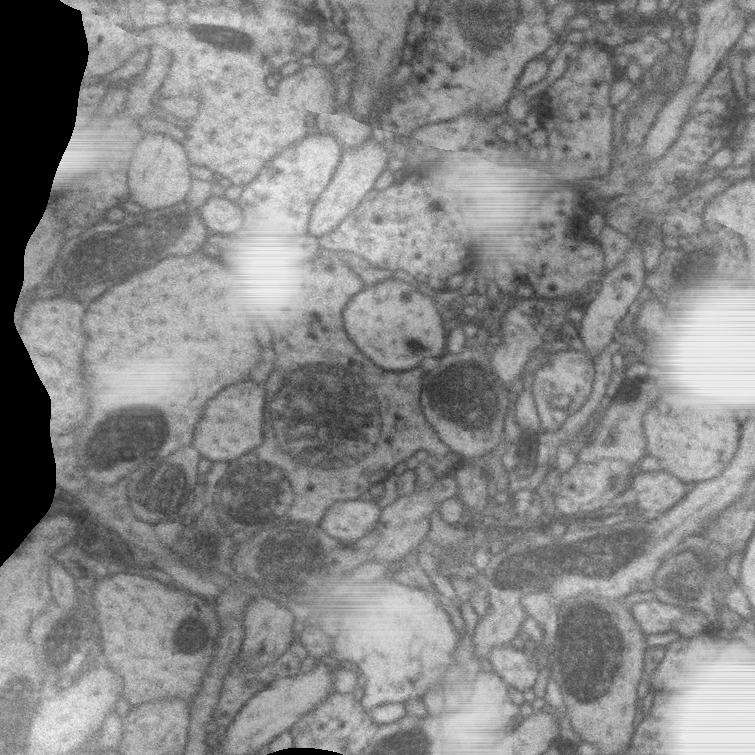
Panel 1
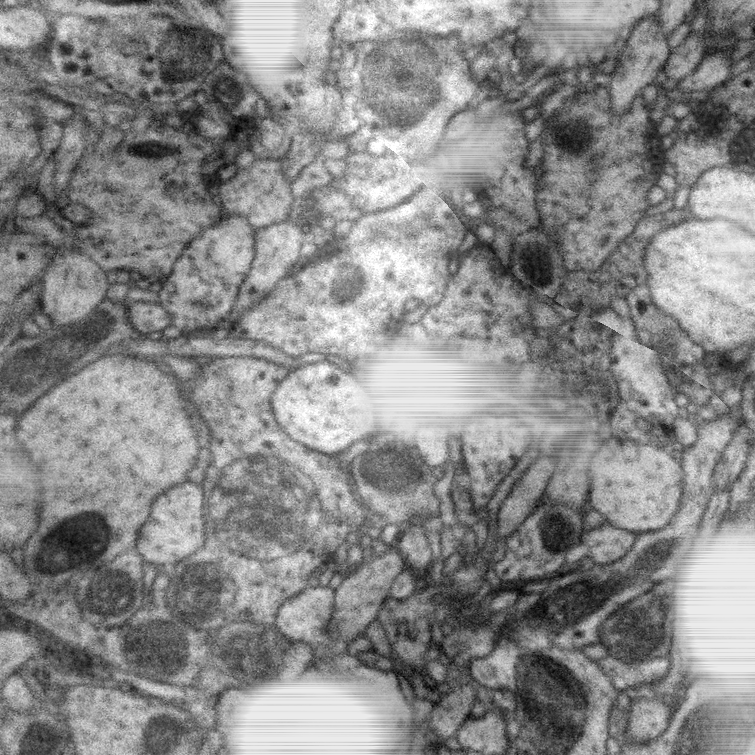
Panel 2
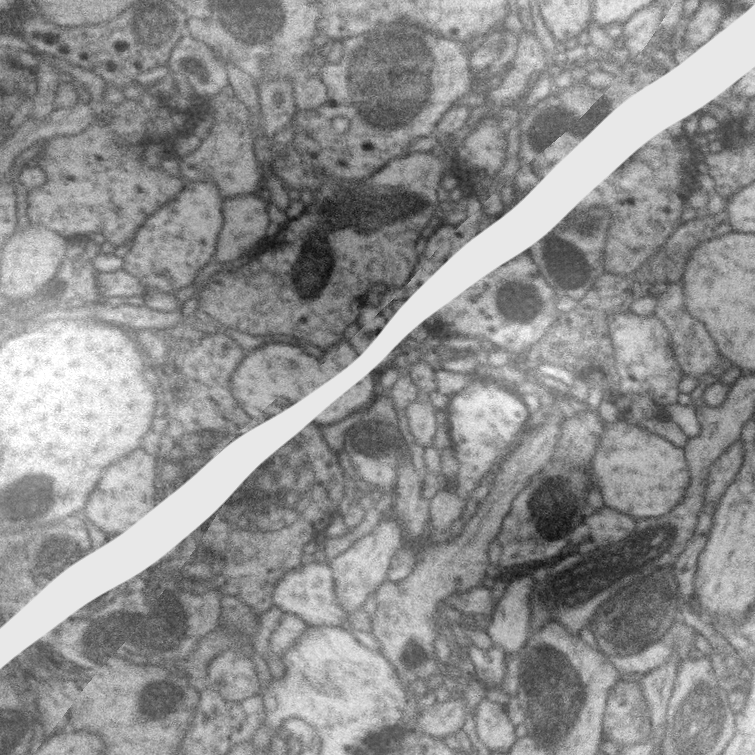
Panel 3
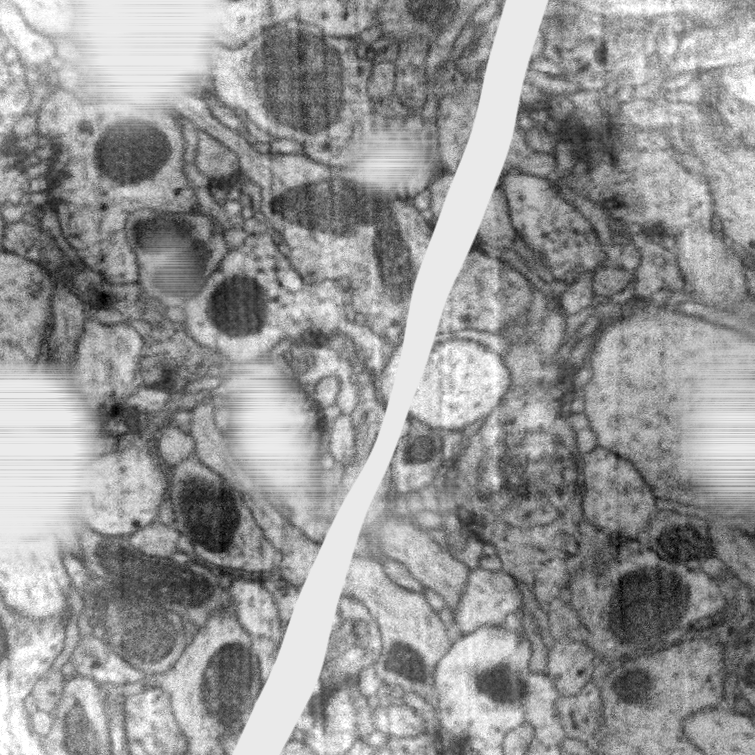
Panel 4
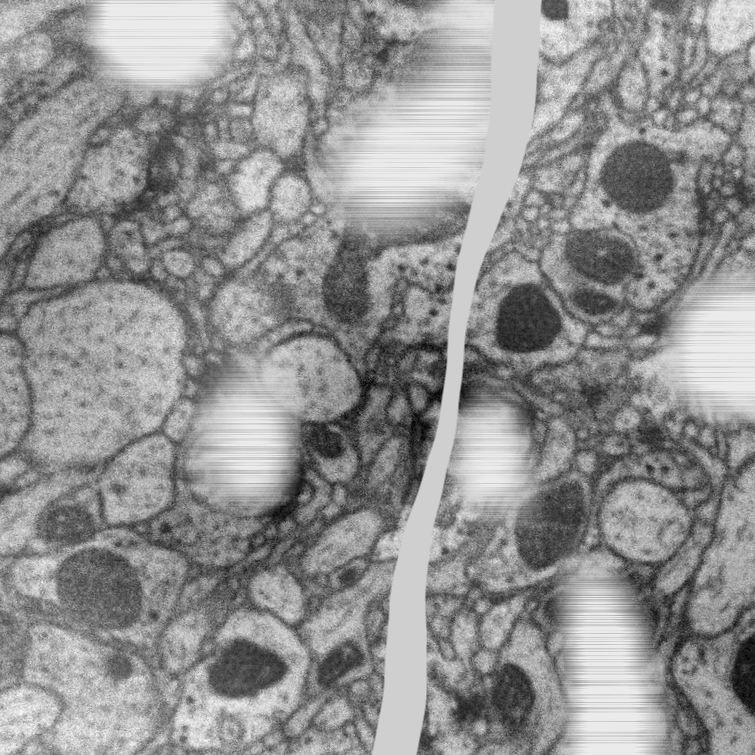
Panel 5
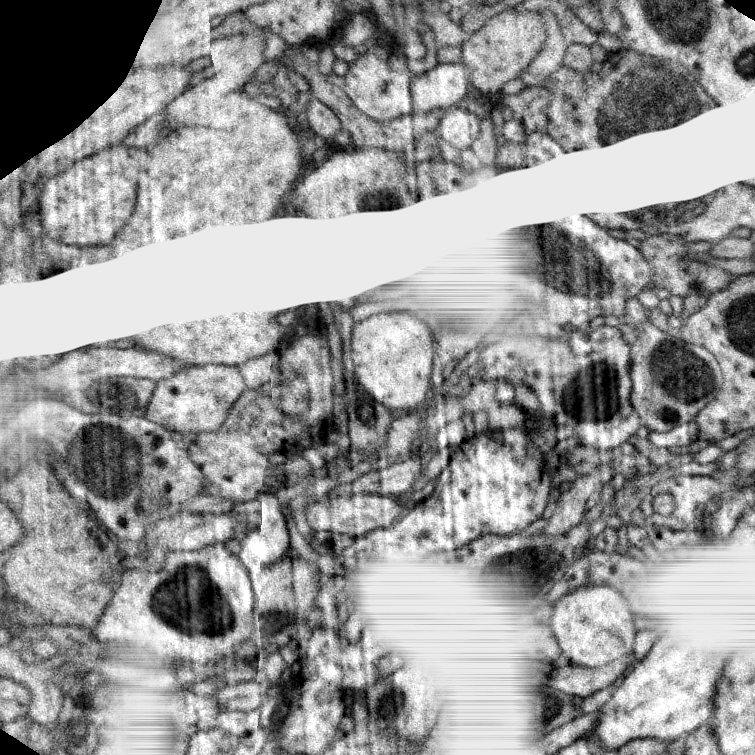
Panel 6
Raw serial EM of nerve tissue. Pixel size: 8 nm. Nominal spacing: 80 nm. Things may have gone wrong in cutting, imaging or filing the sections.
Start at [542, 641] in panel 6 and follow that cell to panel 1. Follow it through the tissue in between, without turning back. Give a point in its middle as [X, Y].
[659, 491]

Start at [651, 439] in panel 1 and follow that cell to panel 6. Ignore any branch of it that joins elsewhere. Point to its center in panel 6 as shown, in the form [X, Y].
[594, 625]

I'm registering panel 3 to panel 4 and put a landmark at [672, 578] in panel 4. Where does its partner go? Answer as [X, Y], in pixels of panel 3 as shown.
[97, 621]

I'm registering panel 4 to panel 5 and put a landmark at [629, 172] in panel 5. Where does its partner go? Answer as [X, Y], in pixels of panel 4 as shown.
[138, 146]

